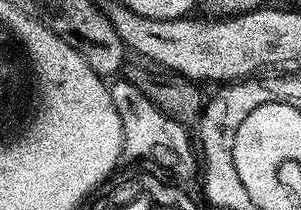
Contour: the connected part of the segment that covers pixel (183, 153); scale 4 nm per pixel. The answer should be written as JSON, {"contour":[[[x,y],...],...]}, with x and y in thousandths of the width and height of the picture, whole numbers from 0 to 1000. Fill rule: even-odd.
{"contour":[[[389,376],[362,405],[369,490],[382,490],[382,529],[395,529],[395,567],[409,605],[409,729],[425,748],[495,748],[498,771],[515,776],[532,805],[545,805],[565,833],[618,824],[621,838],[658,838],[661,767],[648,743],[648,690],[628,676],[618,600],[598,595],[581,567],[568,567],[462,414],[422,395],[412,376]],[[641,729],[645,748],[641,752]],[[588,743],[588,748],[575,748]],[[654,762],[654,767],[651,767]]]}

